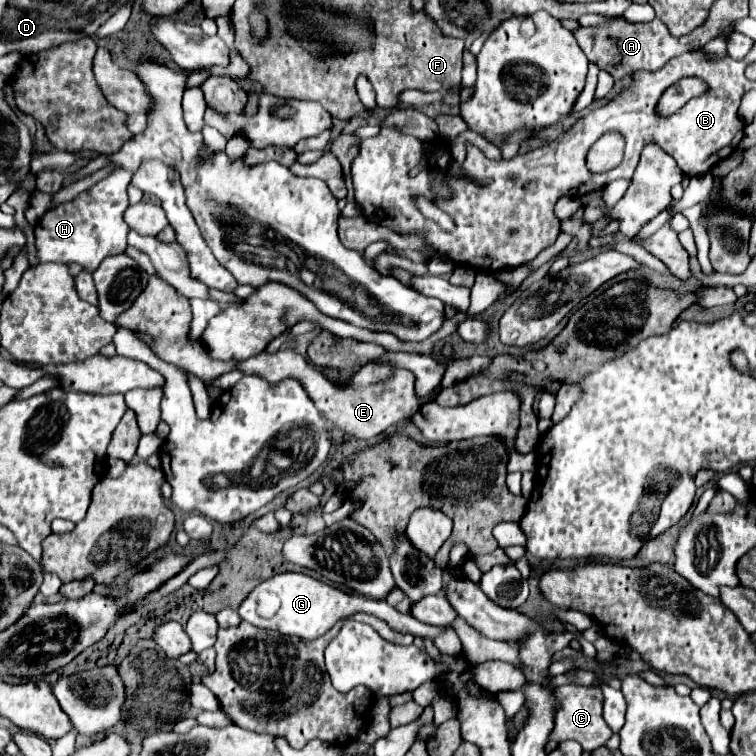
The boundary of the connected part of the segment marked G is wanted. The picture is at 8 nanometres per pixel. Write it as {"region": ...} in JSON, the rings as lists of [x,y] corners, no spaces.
{"region":[[[284,572],[258,584],[250,592],[250,596],[242,602],[242,606],[238,608],[238,614],[254,626],[260,626],[266,630],[280,630],[282,634],[298,636],[302,640],[312,640],[320,634],[326,634],[336,622],[346,620],[348,616],[356,612],[376,614],[378,608],[380,604],[372,598],[346,594],[302,572]]]}

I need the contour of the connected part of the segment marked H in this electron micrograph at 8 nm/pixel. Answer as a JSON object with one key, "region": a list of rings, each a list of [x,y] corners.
{"region":[[[118,168],[108,178],[80,192],[74,200],[48,210],[34,230],[40,262],[78,262],[84,270],[92,272],[106,256],[122,254],[128,246],[126,238],[130,232],[126,222],[122,220],[122,214],[128,208],[126,188],[130,184],[130,178],[130,170]]]}

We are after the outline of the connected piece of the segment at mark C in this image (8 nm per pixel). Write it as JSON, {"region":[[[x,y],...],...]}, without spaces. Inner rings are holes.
{"region":[[[568,684],[560,686],[554,690],[556,692],[556,702],[560,702],[560,710],[556,712],[556,726],[550,732],[550,742],[564,742],[564,740],[578,740],[580,746],[586,752],[592,752],[608,742],[612,736],[612,728],[604,720],[604,694],[600,688],[592,686],[578,686],[578,684]]]}

